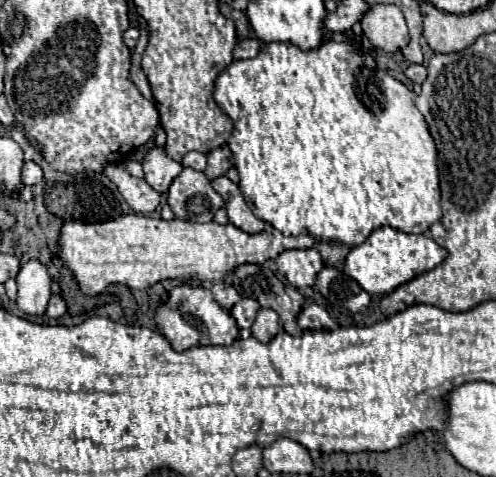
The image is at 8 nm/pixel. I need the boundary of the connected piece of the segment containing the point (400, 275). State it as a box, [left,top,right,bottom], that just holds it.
[343,228,447,294]

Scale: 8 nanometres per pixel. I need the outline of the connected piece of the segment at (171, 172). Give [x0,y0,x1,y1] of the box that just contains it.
[143,146,183,192]

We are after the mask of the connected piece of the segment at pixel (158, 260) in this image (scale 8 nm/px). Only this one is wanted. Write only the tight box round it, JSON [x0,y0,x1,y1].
[59,214,319,294]

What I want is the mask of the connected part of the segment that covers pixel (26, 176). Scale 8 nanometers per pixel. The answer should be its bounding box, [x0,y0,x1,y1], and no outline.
[21,162,43,186]

